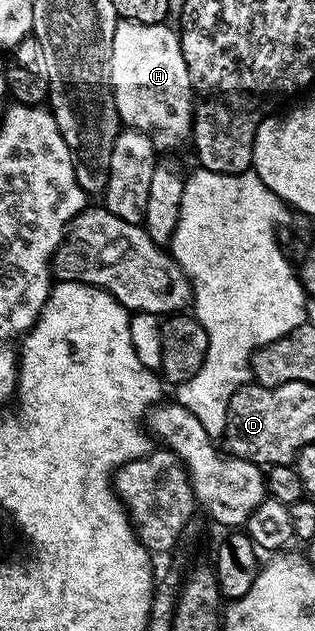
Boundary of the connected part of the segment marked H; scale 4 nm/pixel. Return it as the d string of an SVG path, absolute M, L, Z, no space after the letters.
M120 20L113 31L113 55L111 56L111 90L115 96L115 106L119 120L128 129L145 133L155 144L156 150L179 149L188 144L193 133L195 95L191 91L189 67L181 51L178 32L170 29L170 24L146 25L136 21Z

